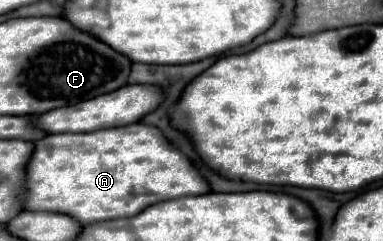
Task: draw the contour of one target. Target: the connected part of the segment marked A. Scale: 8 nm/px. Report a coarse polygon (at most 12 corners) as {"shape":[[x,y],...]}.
{"shape":[[153,125],[35,141],[29,211],[83,225],[211,191]]}

